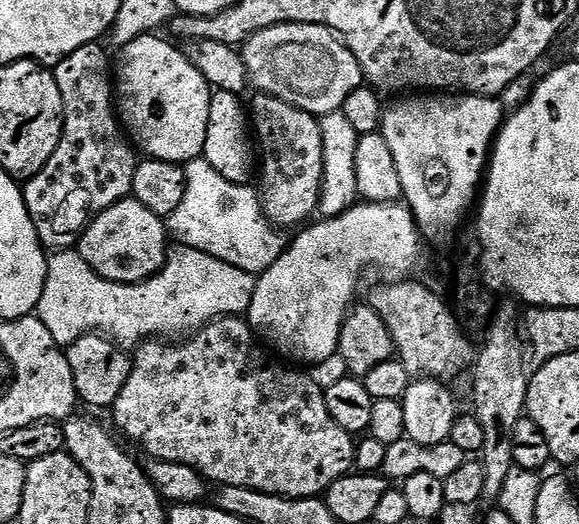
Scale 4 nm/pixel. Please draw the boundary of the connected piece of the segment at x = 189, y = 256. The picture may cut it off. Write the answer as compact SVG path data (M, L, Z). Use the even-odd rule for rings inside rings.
M177 247L174 250L174 253L172 250L166 256L164 267L154 277L136 281L133 285L105 281L82 259L80 252L72 248L54 252L48 258L47 279L41 301L35 310L36 316L41 318L47 331L51 331L51 339L55 339L55 343L62 347L67 347L85 333L94 331L108 335L118 343L133 347L146 339L181 339L196 333L198 329L211 321L216 321L219 317L248 314L253 292L257 286L257 277L254 274L231 267L231 263L223 263L203 251L184 247Z

